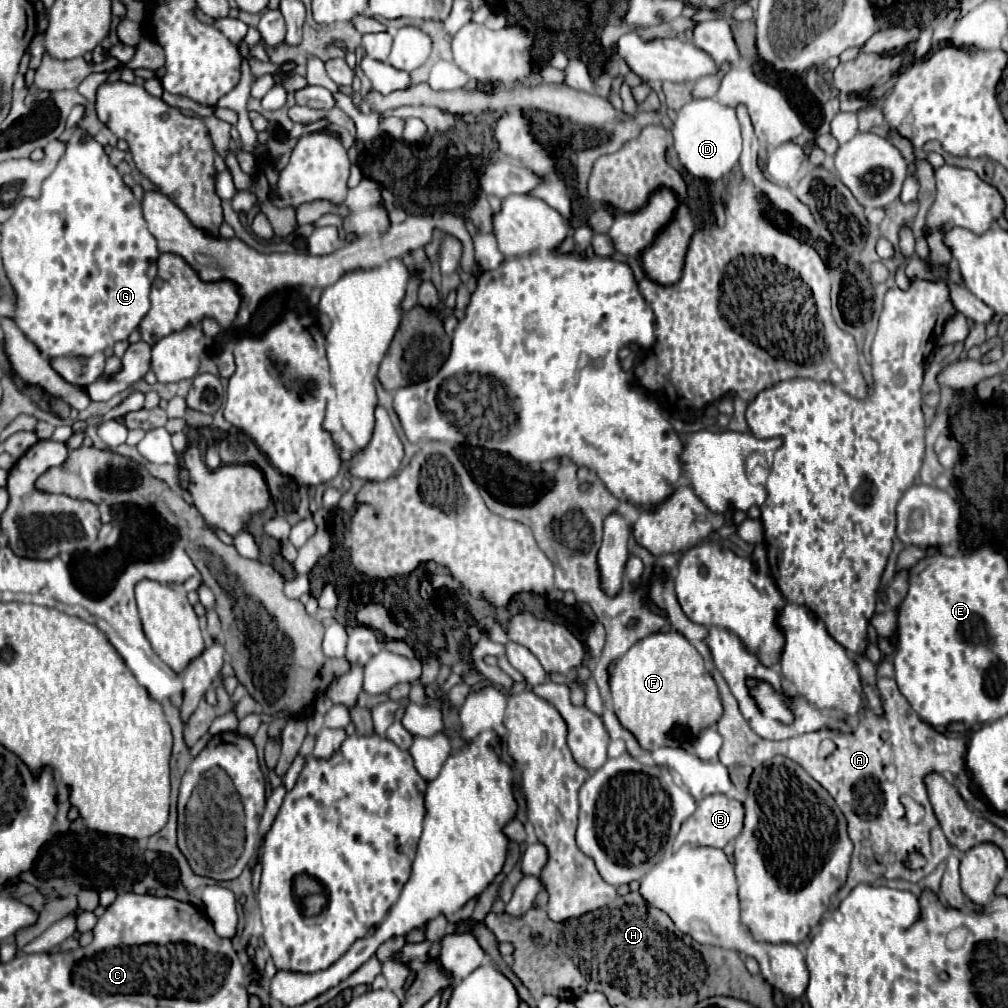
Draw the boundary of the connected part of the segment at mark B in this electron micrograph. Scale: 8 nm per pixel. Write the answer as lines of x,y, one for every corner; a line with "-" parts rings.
725,794
707,796
697,804
697,810
681,826
675,848
683,844
725,848
727,842
735,840
743,828
745,808
739,800
731,800

